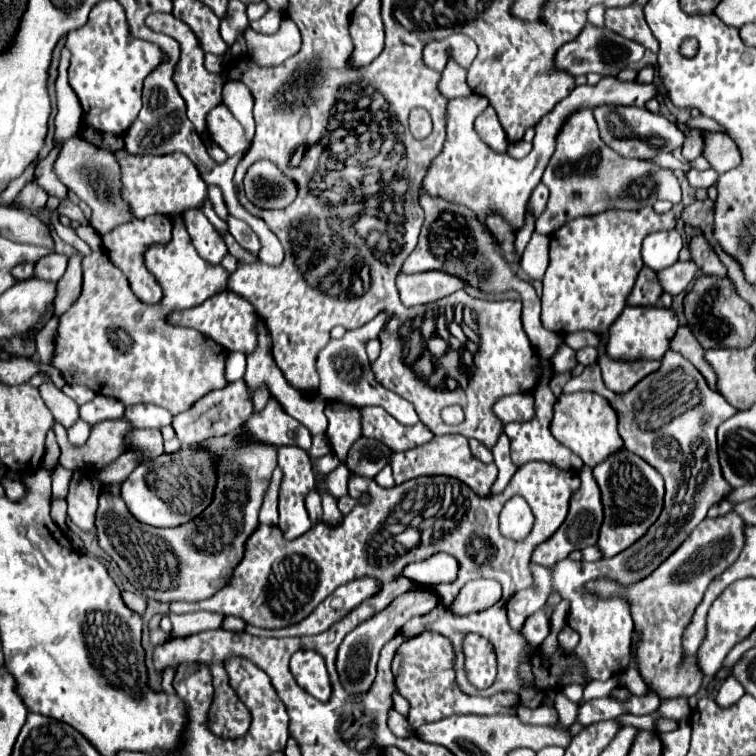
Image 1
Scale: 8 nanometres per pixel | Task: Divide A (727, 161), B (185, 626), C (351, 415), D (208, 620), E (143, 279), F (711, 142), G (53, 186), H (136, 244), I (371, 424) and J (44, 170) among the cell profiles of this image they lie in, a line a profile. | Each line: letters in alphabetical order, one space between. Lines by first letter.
A F
B D
C
E H
G J
I

